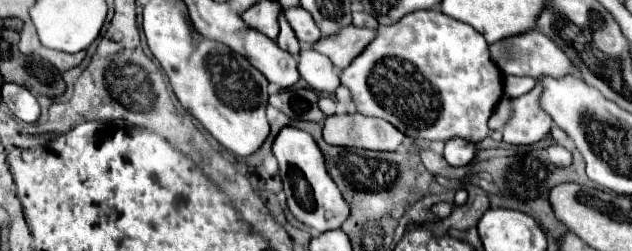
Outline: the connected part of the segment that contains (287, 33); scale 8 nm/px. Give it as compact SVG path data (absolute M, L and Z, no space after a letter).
M280 17L280 35L278 35L276 43L278 43L278 47L280 47L280 49L288 51L288 53L290 53L290 55L294 55L294 57L296 57L296 55L298 55L298 51L300 51L298 39L296 39L296 35L294 35L292 27L286 23L286 19L284 19L284 17Z

